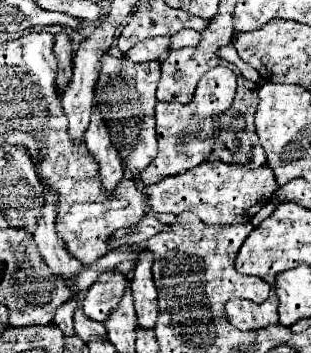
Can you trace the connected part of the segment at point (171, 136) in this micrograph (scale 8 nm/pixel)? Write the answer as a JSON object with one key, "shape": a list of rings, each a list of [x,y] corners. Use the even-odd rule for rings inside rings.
{"shape":[[[215,67],[207,71],[195,89],[195,97],[191,103],[157,103],[157,141],[159,141],[159,153],[151,161],[147,169],[137,177],[143,185],[159,183],[165,177],[185,173],[209,159],[215,145],[215,133],[213,119],[225,113],[233,105],[233,71],[229,67]]]}

